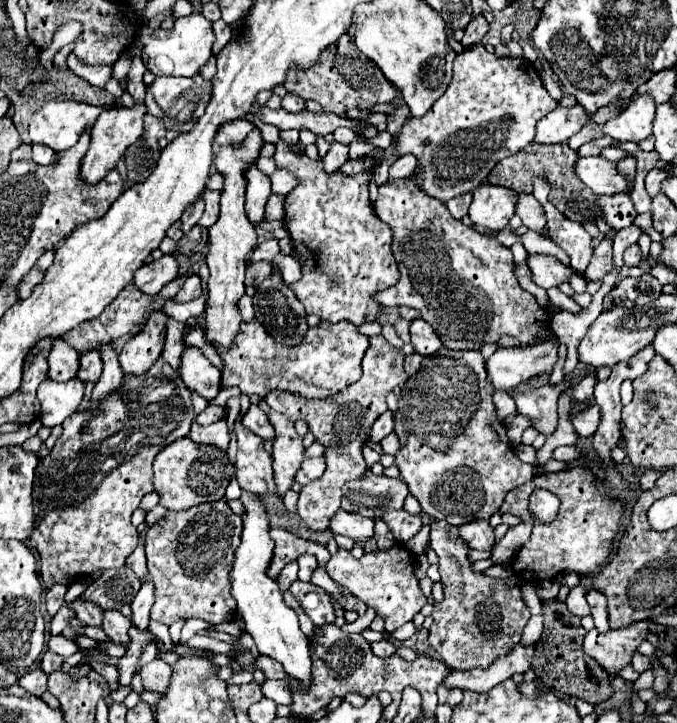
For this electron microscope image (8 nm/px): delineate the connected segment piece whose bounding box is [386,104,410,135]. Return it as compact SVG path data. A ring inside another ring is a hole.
M406 104L396 107L395 111L389 114L386 130L390 131L392 135L398 135L398 131L402 129L404 121L406 121L409 117L410 110Z

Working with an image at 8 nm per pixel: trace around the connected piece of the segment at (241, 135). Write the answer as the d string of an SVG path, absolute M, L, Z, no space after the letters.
M236 119L232 123L226 123L220 129L220 135L216 137L216 143L222 147L242 147L244 139L248 137L250 131L254 131L256 125L246 119Z

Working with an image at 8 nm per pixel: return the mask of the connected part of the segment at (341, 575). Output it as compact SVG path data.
M394 545L388 551L362 555L360 559L352 557L344 549L338 549L338 553L328 561L326 571L338 585L348 587L352 595L362 599L368 607L374 607L376 613L384 617L386 631L394 633L406 621L412 621L412 617L426 605L426 595L414 577L414 561L414 555L404 545Z

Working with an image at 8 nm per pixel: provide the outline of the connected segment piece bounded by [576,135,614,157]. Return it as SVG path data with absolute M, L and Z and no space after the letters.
M604 135L604 137L600 137L600 139L592 139L592 141L584 143L576 153L578 153L578 157L600 155L600 151L602 151L604 147L608 147L608 145L614 145L614 139L612 139L612 137L608 137L608 135Z

